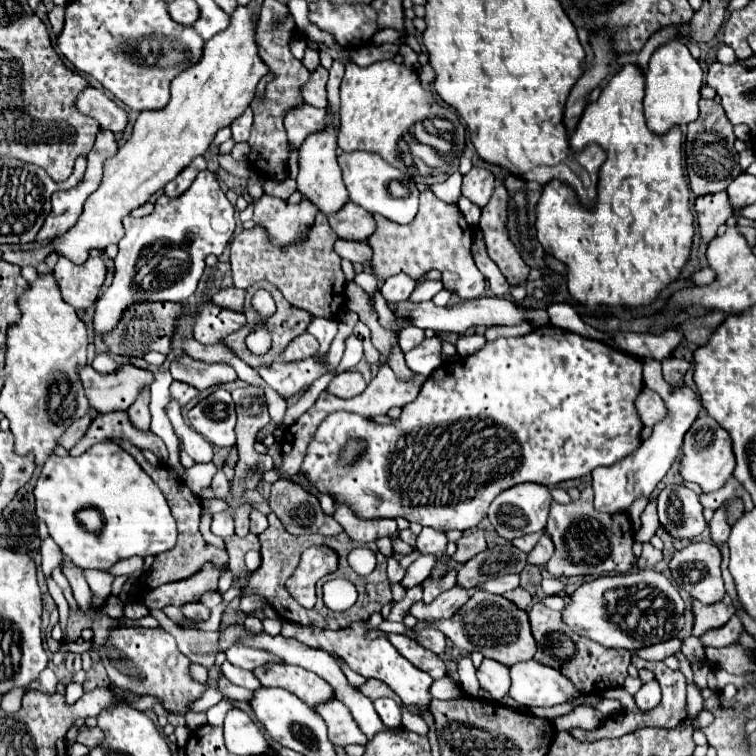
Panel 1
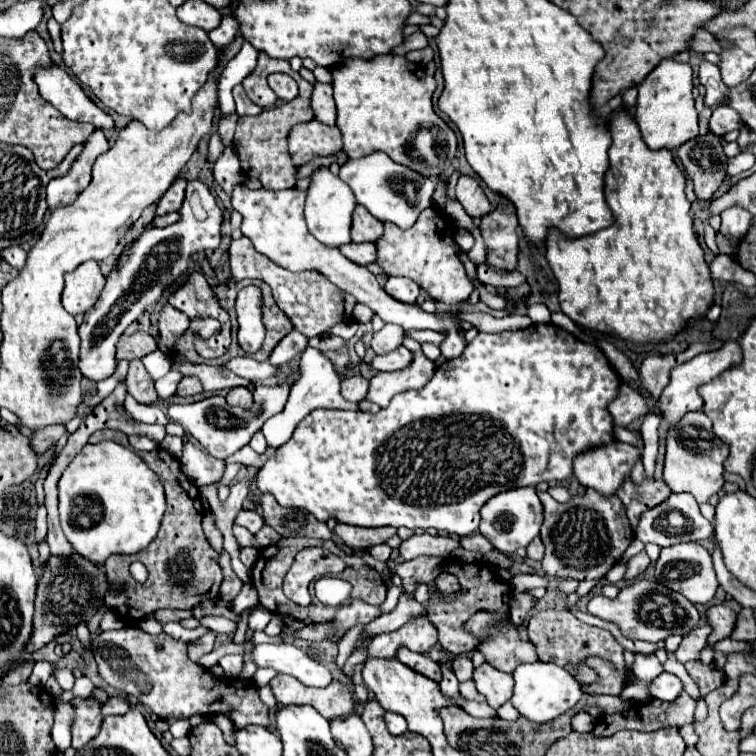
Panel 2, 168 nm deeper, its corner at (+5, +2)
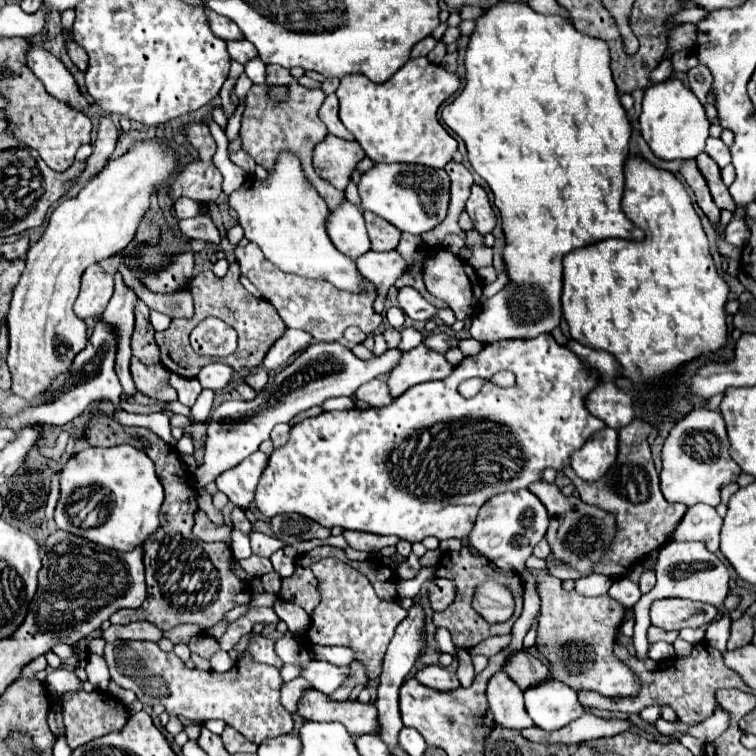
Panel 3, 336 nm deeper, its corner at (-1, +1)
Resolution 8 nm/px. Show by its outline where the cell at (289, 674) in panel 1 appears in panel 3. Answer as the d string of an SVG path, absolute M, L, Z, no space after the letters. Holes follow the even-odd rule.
M308 689L300 700L298 714L314 722L340 722L354 736L378 734L378 714L374 704L360 704L358 700L350 702L332 702L320 691Z

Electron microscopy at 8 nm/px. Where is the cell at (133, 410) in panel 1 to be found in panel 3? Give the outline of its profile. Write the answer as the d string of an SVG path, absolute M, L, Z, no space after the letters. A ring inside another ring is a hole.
M132 358L130 372L132 372L136 388L142 394L146 394L158 402L172 402L178 399L176 390L168 386L170 370L164 370L162 364L146 366L138 358Z

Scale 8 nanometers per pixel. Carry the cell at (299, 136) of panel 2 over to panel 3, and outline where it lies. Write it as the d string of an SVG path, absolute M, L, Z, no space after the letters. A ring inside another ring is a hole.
M328 134L314 150L314 168L334 188L346 190L356 164L364 158L358 142L348 142Z

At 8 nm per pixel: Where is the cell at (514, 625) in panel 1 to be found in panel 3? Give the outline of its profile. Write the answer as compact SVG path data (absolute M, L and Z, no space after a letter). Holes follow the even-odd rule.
M520 650L514 652L510 662L504 666L506 674L520 686L520 690L526 690L528 686L534 686L536 682L544 682L544 678L550 676L548 666L534 658L530 652Z

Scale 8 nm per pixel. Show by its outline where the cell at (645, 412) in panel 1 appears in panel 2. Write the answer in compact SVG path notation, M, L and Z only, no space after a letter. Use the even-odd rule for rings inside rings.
M624 383L620 387L618 397L608 405L608 411L614 417L616 425L626 427L626 425L634 423L636 419L640 419L648 411L648 407L646 407L646 401L642 399L642 395Z

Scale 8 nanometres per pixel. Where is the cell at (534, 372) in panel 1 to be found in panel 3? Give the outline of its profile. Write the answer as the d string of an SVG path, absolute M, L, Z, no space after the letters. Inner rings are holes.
M540 334L538 338L532 340L502 340L502 342L492 342L486 344L482 348L480 354L474 356L466 356L462 360L462 364L458 364L454 368L454 372L444 378L444 380L434 380L434 382L426 382L426 384L418 384L410 390L406 390L402 396L398 396L390 406L384 408L350 408L350 410L342 410L342 412L322 412L316 418L304 418L302 422L294 424L290 430L290 440L280 448L274 450L268 458L268 466L262 472L262 478L258 482L258 498L256 498L256 506L258 510L266 516L272 518L276 514L302 514L326 528L334 528L340 526L342 530L362 530L362 532L372 532L372 534L380 534L380 536L398 536L410 544L414 542L422 542L426 536L434 536L438 540L448 540L448 538L466 538L468 532L472 530L474 518L480 510L480 506L502 492L508 490L520 490L520 488L528 488L532 482L540 480L542 472L546 468L554 468L554 470L562 470L562 466L566 462L570 462L570 454L574 450L578 450L594 432L604 428L604 422L594 418L586 406L584 406L584 398L590 390L594 390L594 386L598 384L598 374L592 370L586 370L584 364L580 362L580 358L570 352L566 346L556 344L556 340L550 334ZM500 370L508 370L516 376L516 384L510 388L500 388L498 384L492 382L492 376ZM468 378L482 378L482 390L474 396L474 398L462 398L458 394L458 384L468 380Z

